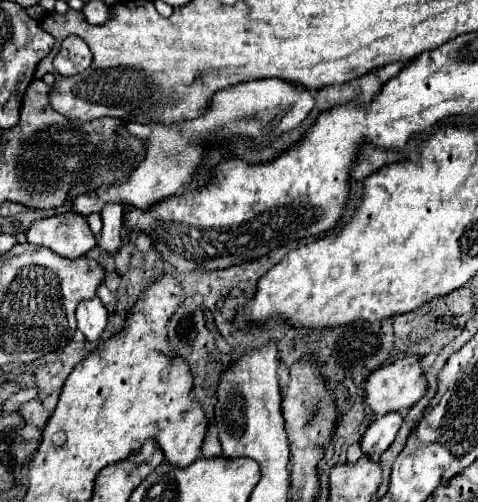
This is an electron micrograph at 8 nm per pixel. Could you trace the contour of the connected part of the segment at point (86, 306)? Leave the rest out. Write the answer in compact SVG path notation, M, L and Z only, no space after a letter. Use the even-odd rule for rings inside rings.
M96 296L96 298L80 302L80 306L76 308L76 320L78 320L78 330L82 330L86 340L96 342L106 328L108 312L104 304L100 302L100 298Z

